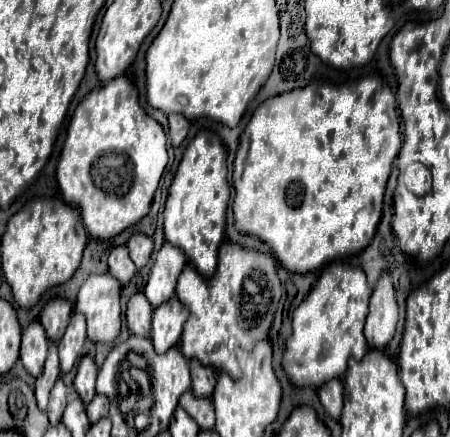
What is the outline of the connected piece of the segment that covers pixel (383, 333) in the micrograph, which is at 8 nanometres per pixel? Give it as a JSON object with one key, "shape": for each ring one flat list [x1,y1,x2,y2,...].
{"shape":[[384,271,370,297,370,313,364,327,370,349,384,349,392,339,398,323,396,289,392,285,390,271]]}

